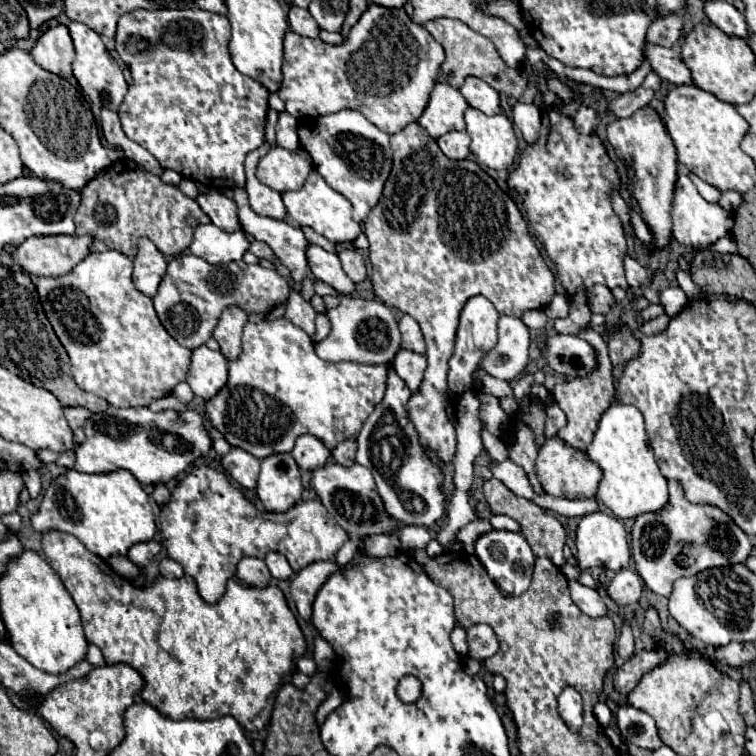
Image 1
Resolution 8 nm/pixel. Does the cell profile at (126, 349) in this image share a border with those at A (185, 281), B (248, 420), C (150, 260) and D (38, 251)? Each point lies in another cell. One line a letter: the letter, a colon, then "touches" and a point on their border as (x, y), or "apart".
A: touches (165, 328)
B: apart
C: touches (135, 285)
D: touches (66, 272)

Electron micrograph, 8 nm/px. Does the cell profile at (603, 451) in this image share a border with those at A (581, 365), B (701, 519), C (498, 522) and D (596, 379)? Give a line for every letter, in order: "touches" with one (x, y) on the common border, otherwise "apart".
A: apart
B: touches (661, 507)
C: apart
D: touches (597, 425)

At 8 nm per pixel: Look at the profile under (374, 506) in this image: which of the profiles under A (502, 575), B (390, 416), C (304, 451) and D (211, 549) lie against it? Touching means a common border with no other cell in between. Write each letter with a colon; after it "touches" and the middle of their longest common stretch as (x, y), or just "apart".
A: apart
B: touches (379, 493)
C: touches (321, 466)
D: touches (337, 524)

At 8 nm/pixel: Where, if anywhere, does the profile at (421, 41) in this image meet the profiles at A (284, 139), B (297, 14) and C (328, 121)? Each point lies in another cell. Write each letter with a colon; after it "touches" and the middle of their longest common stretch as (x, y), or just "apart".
A: touches (293, 115)
B: touches (302, 34)
C: touches (359, 112)

